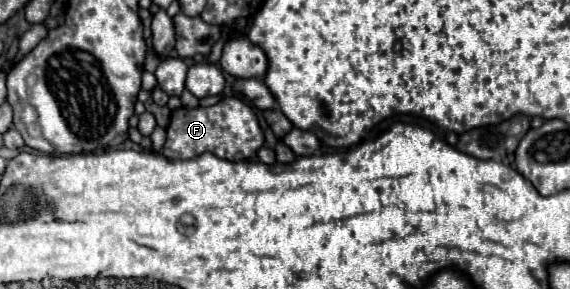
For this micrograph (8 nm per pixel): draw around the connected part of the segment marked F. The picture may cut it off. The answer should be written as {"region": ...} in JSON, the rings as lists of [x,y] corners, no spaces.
{"region":[[[223,96],[215,106],[173,110],[171,122],[167,126],[167,142],[161,154],[171,160],[189,160],[203,152],[211,152],[217,158],[229,162],[249,162],[255,160],[263,140],[263,130],[251,106],[245,104],[239,96]]]}

